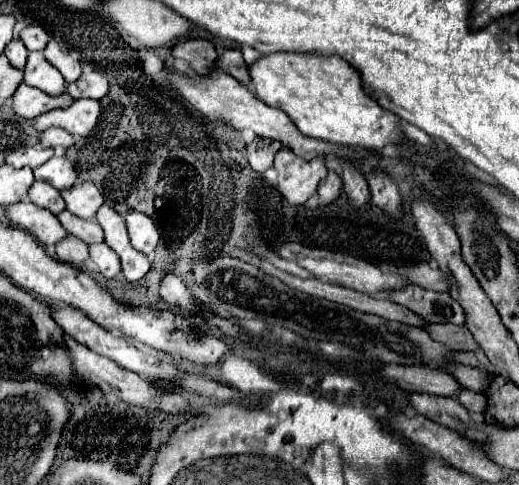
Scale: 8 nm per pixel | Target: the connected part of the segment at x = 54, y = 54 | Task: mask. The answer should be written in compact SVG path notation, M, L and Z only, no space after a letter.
M54 39L48 41L48 45L46 45L46 49L44 49L44 57L64 75L66 83L76 81L76 79L80 77L80 73L82 73L80 61L76 61L68 51L64 51Z

